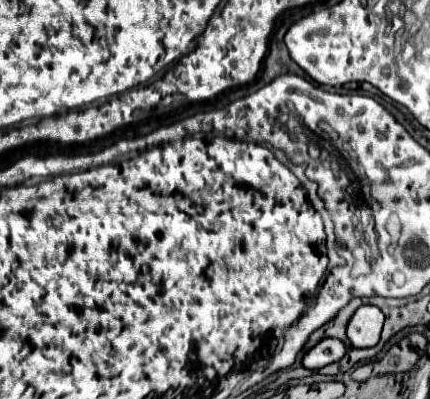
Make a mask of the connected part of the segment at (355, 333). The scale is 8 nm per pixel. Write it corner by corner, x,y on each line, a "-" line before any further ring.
362,305
348,321
348,339
352,347
374,347
380,339
384,313
374,305

